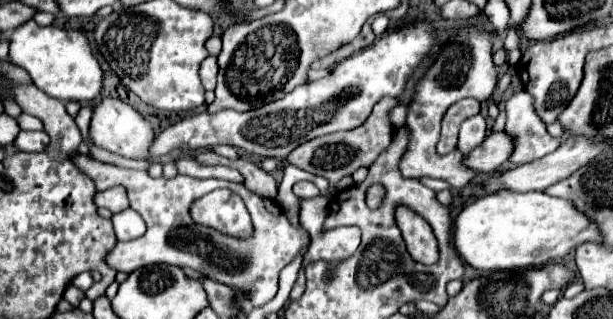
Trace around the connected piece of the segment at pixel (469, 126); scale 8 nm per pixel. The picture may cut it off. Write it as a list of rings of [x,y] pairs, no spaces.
[[[468,119],[460,127],[458,149],[462,155],[468,155],[474,147],[478,147],[486,137],[486,119]]]

